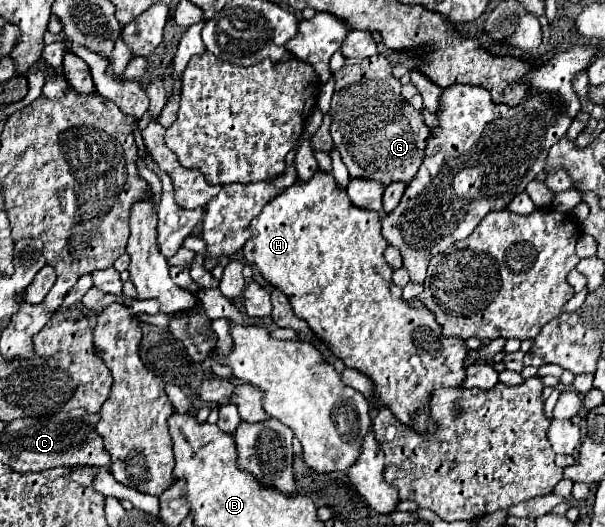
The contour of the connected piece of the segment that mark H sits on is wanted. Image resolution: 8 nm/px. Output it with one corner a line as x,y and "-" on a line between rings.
317,171
311,181
307,181
307,183
299,183
299,181
297,181
293,187
285,189
281,195
277,195
273,201
269,201
269,203
263,207
263,211
259,213
259,217
251,221
251,231
255,233
255,237
253,237
251,241
247,241
247,245
243,247
243,257
247,259
247,263
255,265
255,269
259,271
259,275
261,275
269,285
281,289
281,291
289,297
295,315
301,317
301,319
305,319
305,321
309,323
311,331
313,331
321,341
325,341
325,343
331,347
331,353
333,353
337,359
341,359
341,361
345,363
345,367
357,369
357,371
365,373
365,375
373,381
375,393
373,393
371,407
377,409
377,411
383,409
383,407
387,407
387,409
391,409
391,413
393,413
399,421
403,421
405,425
415,427
415,431
421,433
423,437
431,437
431,435
435,433
435,429
437,429
437,423
431,421
431,417
429,417
429,409
431,409
429,397
431,397
431,393
433,393
435,389
441,389
441,387
463,387
463,381
465,381
465,377
467,377
467,375
465,375
465,363
463,363
463,361
465,361
465,357
467,357
467,353
469,353
469,347
465,345
465,341
459,341
457,337
443,337
443,335
441,335
441,329
439,329
439,325
437,325
437,321
435,321
435,317
433,317
433,313
431,313
427,307
423,307
417,299
405,301
405,299
401,297
401,291
403,291
403,289
393,283
393,279
391,279
393,269
391,269
391,267
385,263
385,259
383,259
383,251
387,249
387,241
385,241
385,237
381,235
379,213
373,213
373,211
359,209
359,207
351,205
345,189
339,189
339,187
337,187
333,175
327,175
327,173
323,173
323,171

